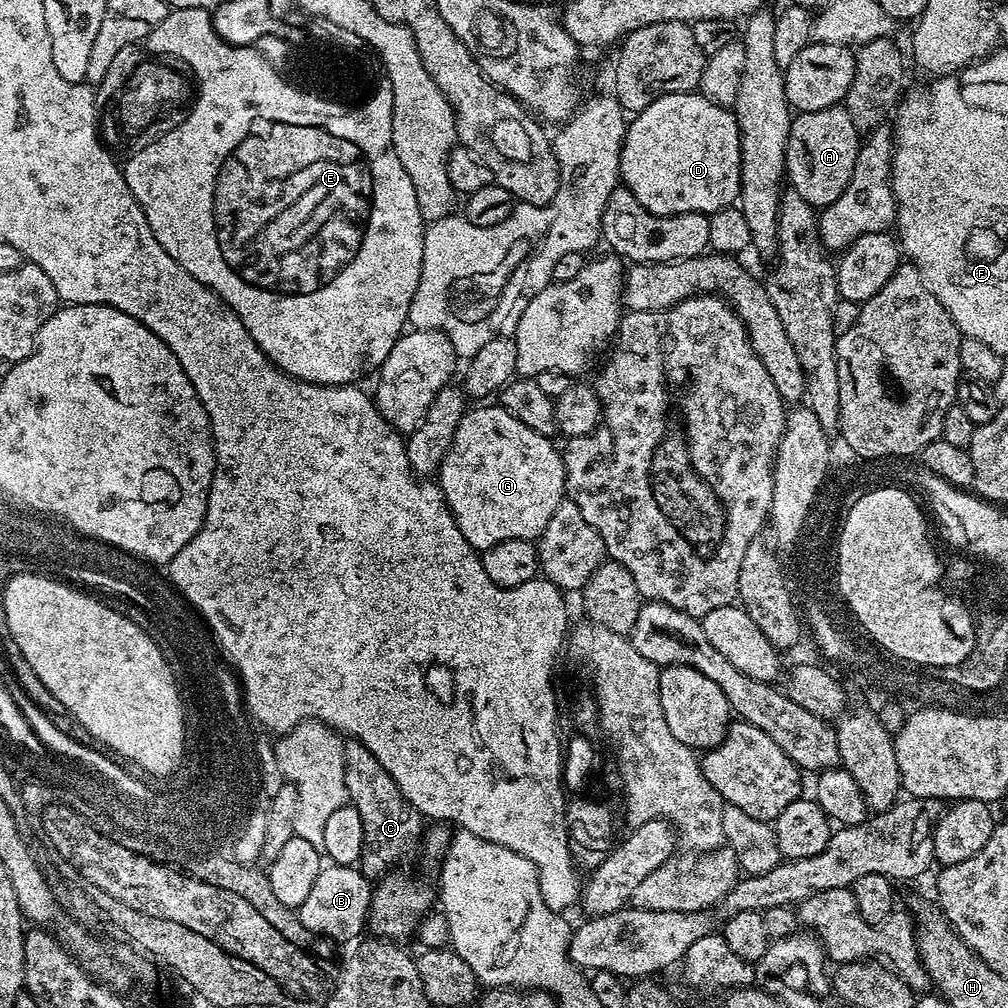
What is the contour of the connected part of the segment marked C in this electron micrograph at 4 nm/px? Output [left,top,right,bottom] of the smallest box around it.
[344,738,422,882]

